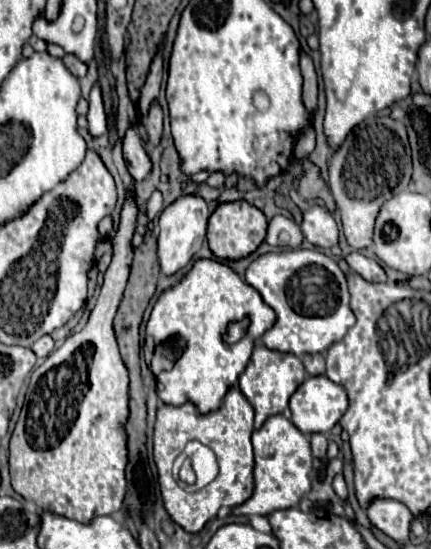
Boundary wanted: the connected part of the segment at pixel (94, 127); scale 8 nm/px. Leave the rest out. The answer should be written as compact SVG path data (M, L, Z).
M99 81L93 85L91 95L89 95L87 121L89 121L89 131L91 131L91 135L97 137L97 135L107 133L107 117L105 117L105 109L103 109L103 95L101 95Z

